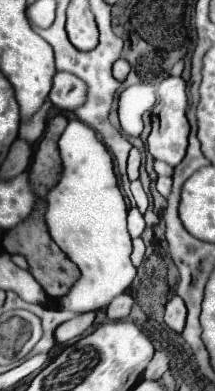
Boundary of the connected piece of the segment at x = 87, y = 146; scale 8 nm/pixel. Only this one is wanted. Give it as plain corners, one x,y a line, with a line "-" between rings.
78,119
70,120
58,147
66,169
62,171
62,181
50,191
50,197
46,197
46,225
56,245
62,247
82,271
74,289
58,299
58,305
74,303
74,313
98,311
108,307
120,293
126,293
136,277
136,267
130,261
132,237
126,223
128,209
114,175
112,157
94,129

